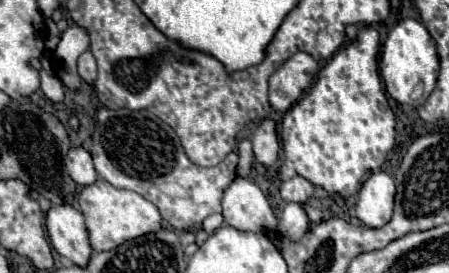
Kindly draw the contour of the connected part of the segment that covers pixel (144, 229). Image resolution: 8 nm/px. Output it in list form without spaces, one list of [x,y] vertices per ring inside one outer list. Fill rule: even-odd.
[[[98,179],[96,183],[84,187],[78,195],[78,203],[84,213],[90,245],[94,251],[110,251],[128,239],[158,231],[162,227],[162,217],[154,203],[134,191],[116,189],[104,179]]]

